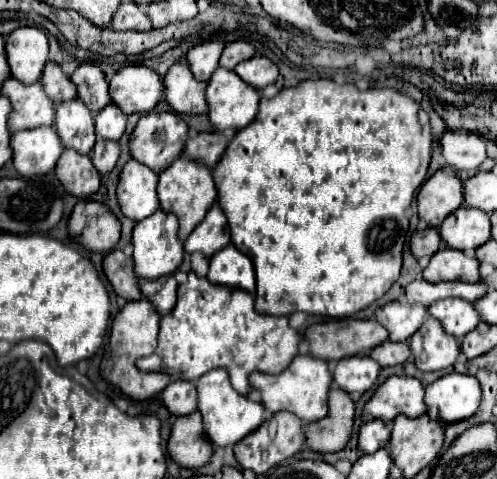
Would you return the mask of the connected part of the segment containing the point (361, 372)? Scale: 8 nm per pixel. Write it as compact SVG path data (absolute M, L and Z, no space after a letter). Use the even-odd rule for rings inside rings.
M350 356L338 360L332 378L338 388L348 394L364 394L368 392L378 380L380 366L370 356Z

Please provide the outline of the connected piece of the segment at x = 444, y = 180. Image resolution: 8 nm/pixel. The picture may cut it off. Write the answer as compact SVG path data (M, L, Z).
M442 170L424 182L416 196L420 220L434 228L440 226L440 220L444 220L448 212L460 208L462 202L462 180L454 174L444 174Z

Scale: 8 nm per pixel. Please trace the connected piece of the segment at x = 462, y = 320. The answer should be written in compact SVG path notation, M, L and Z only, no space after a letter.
M460 298L438 300L428 306L428 314L442 324L444 332L452 334L458 340L464 338L480 322L480 316L476 316L472 304Z

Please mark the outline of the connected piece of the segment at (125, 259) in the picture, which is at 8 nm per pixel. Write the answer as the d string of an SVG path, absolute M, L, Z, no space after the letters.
M112 250L104 258L104 274L112 284L114 292L126 300L140 300L142 294L138 290L138 280L134 274L132 258L120 250Z

